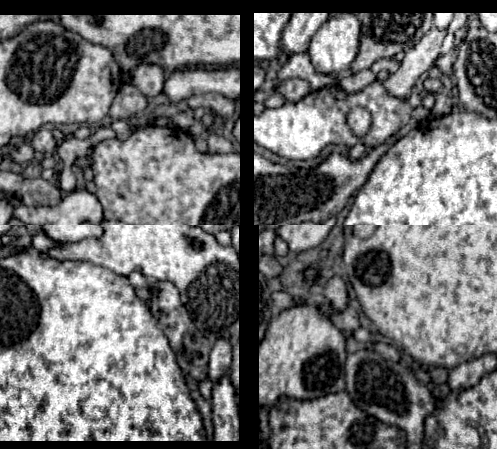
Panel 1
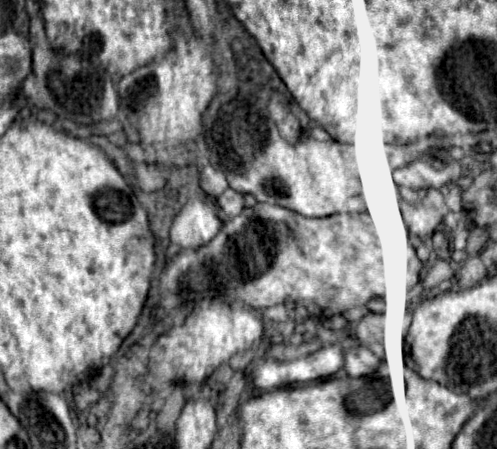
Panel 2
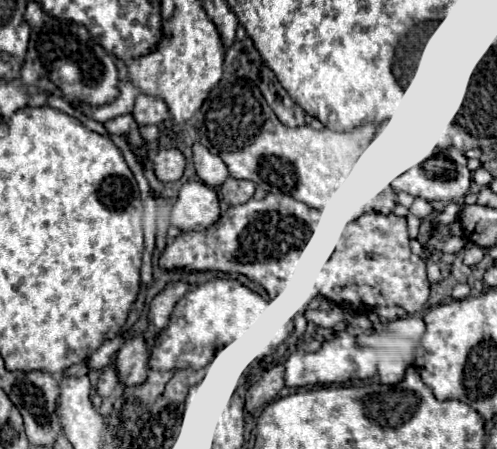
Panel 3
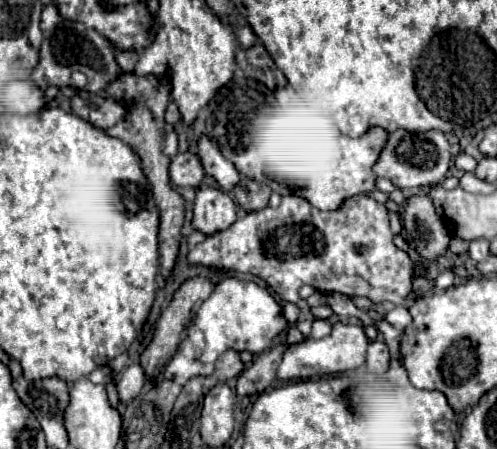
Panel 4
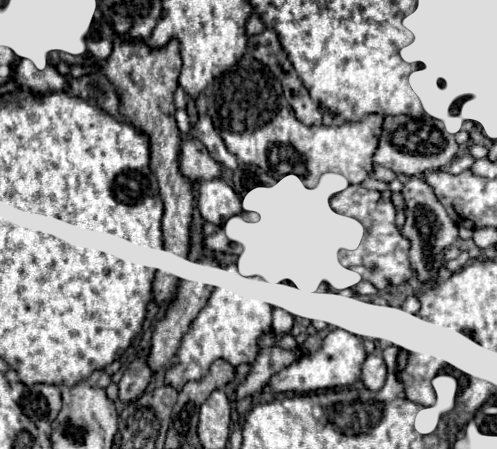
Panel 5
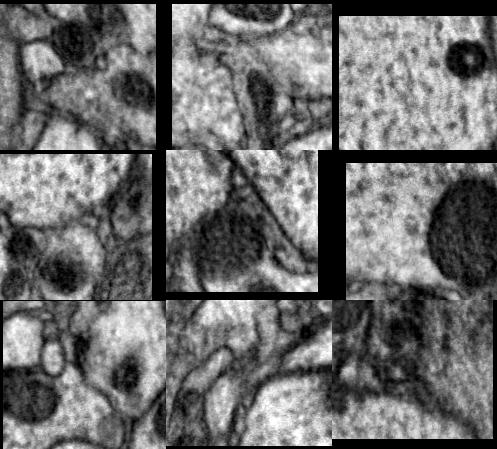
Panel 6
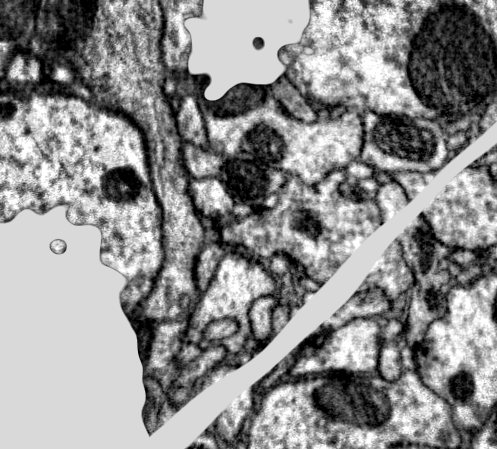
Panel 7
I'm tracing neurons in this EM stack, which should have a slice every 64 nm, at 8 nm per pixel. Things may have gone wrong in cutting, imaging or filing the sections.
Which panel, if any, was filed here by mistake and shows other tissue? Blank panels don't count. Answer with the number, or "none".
none

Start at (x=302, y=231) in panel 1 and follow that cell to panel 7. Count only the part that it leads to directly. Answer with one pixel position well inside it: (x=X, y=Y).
(x=210, y=198)

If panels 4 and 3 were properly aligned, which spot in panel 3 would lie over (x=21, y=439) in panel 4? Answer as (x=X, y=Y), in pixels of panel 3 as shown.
(x=3, y=428)

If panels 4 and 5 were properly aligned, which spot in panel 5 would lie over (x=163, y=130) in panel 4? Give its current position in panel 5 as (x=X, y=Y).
(x=168, y=118)

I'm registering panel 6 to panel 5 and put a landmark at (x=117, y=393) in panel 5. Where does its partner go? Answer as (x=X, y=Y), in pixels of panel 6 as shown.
(x=106, y=239)

